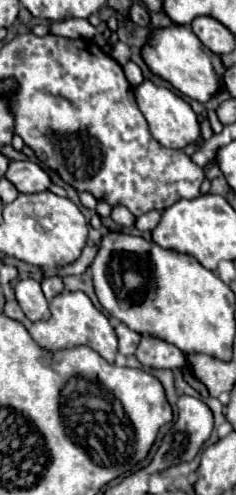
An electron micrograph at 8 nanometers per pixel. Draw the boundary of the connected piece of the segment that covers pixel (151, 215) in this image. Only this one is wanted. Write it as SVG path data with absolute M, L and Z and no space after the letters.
M151 210L151 212L143 214L143 216L139 216L137 222L135 222L135 226L137 226L141 232L145 232L145 230L153 230L153 228L159 224L159 220L161 220L161 212L159 212L159 210Z

